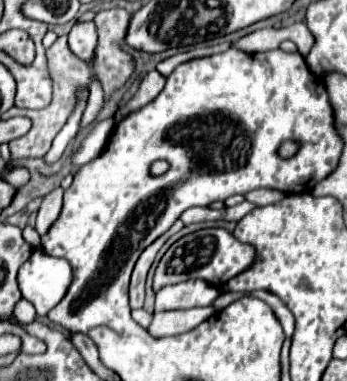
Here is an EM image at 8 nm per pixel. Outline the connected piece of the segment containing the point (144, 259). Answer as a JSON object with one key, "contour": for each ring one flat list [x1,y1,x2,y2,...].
{"contour":[[176,221,176,223,172,225,172,231,170,231,170,233,166,233,166,235,164,235,164,237,160,237,160,239,156,239,156,241,146,249,146,251,142,251,142,255,140,255,140,259,138,259,136,267,134,267,134,273,132,273,132,281,130,281,131,310,140,309,140,307,144,305,146,275,148,275,148,271,150,271,152,263,154,263,156,253,158,253,158,251,160,251,160,247,168,241,168,237,172,237,174,233,178,233,182,227,184,227,184,223,182,223,182,221]]}

